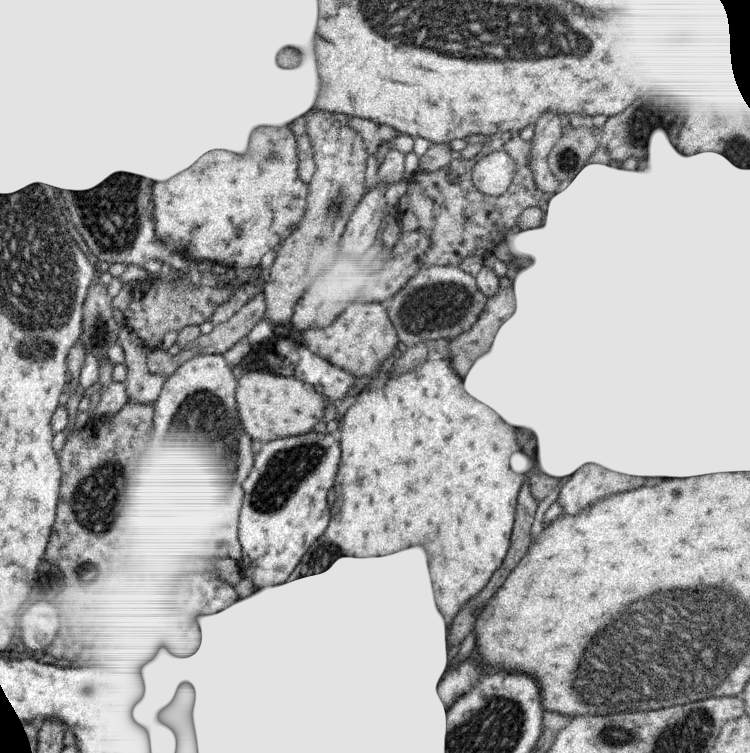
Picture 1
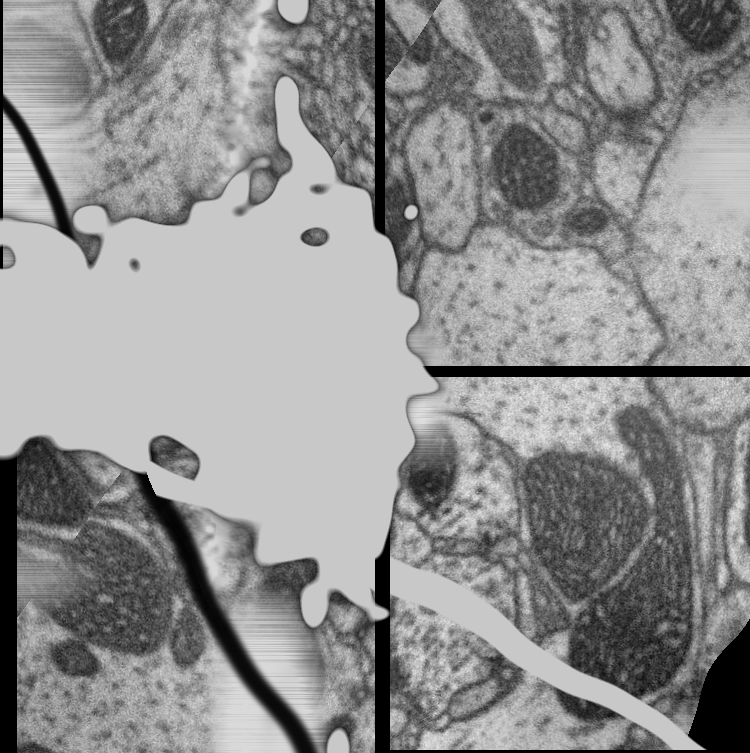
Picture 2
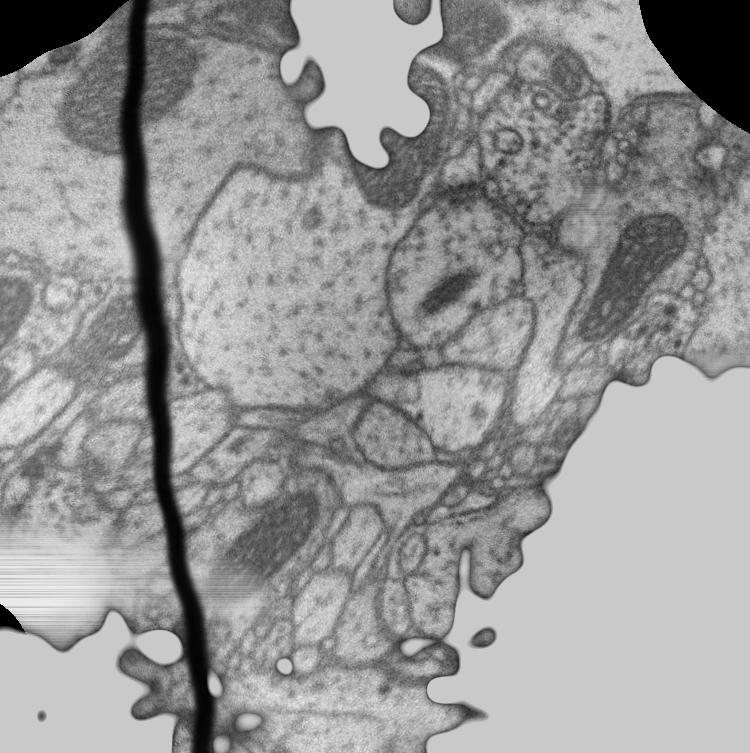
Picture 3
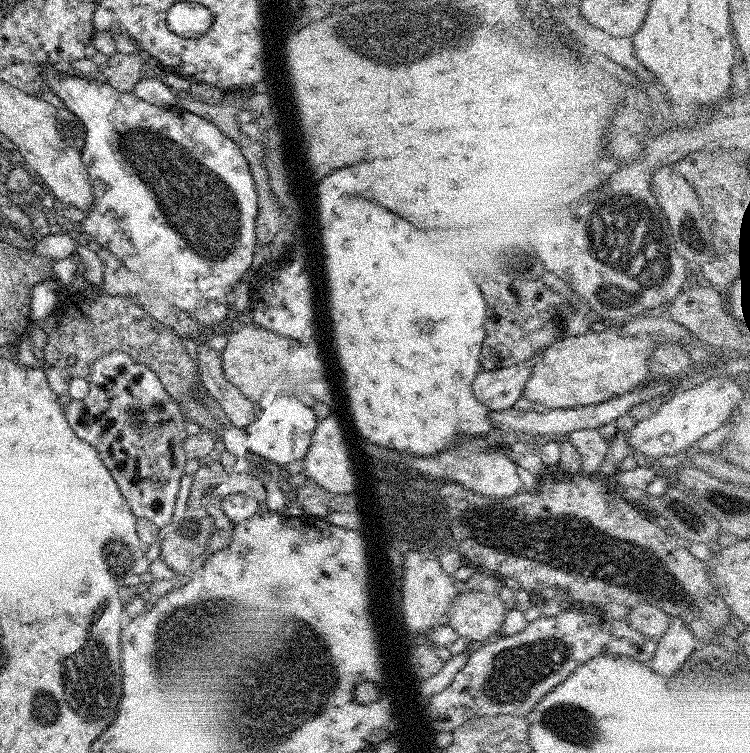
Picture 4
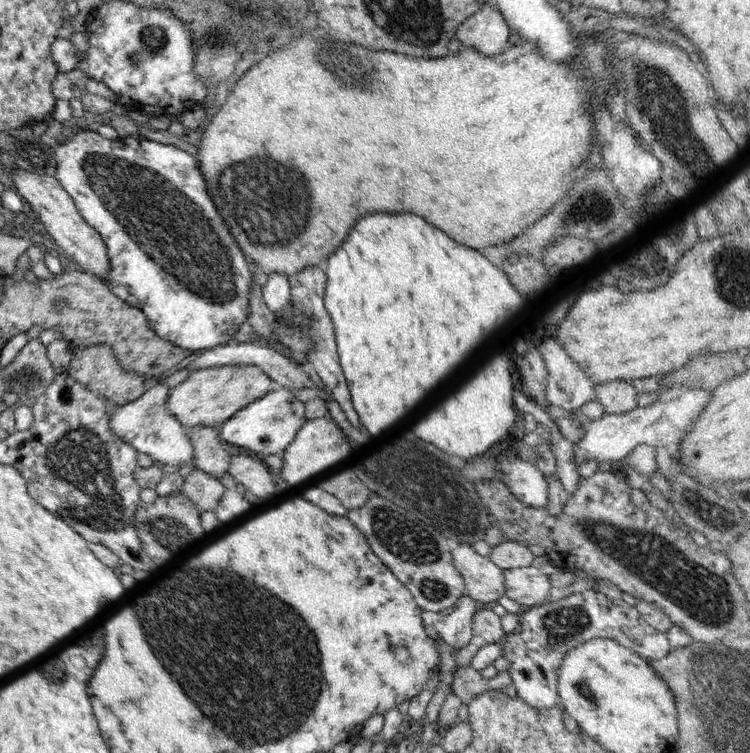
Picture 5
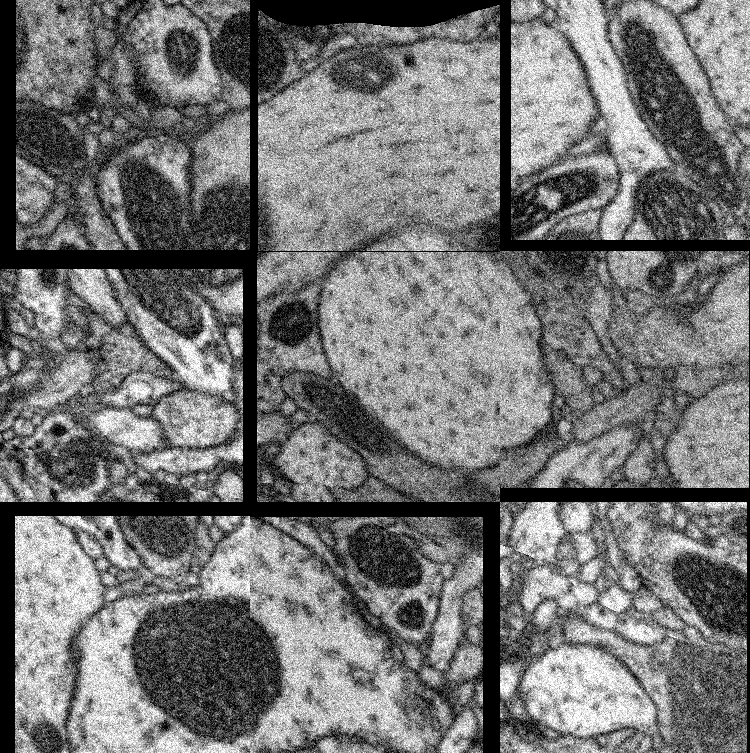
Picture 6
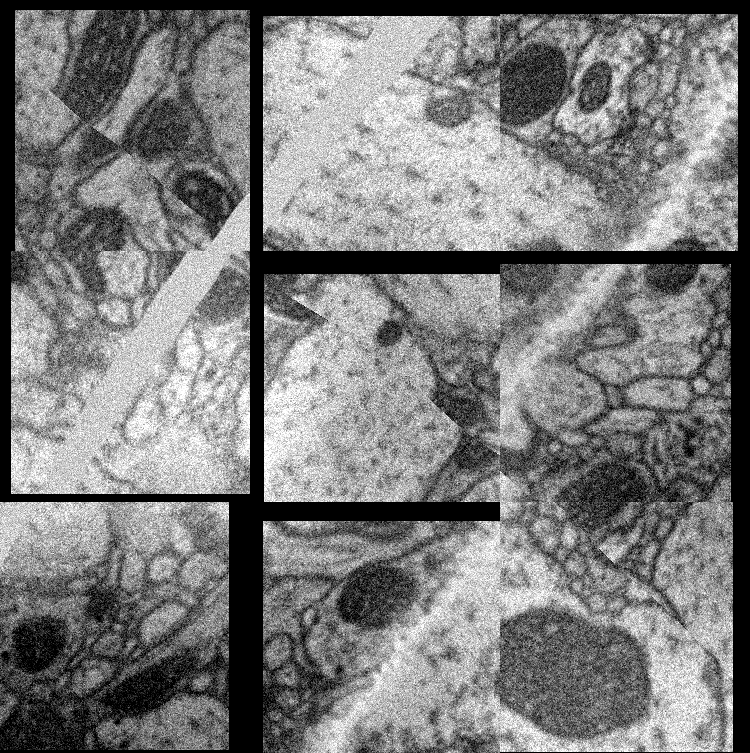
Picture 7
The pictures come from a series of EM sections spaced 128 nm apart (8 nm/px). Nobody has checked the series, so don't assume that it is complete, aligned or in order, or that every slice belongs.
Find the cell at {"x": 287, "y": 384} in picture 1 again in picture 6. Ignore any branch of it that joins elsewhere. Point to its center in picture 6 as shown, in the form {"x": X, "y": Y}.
{"x": 190, "y": 420}

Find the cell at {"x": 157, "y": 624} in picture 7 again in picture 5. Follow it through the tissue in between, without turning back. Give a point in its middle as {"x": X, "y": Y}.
{"x": 524, "y": 586}

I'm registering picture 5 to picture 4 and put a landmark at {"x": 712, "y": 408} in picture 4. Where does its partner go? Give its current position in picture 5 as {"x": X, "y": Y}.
{"x": 726, "y": 387}

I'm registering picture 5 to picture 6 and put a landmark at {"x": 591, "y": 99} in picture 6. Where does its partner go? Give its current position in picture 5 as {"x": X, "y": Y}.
{"x": 574, "y": 119}

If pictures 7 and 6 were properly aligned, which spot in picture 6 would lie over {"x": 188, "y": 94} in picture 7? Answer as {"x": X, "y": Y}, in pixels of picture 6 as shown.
{"x": 561, "y": 101}

